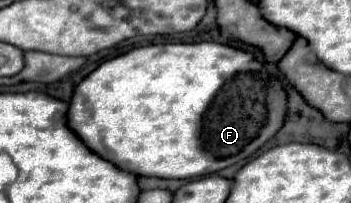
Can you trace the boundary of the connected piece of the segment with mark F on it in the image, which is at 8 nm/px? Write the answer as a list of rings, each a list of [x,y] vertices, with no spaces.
[[[163,43],[131,49],[101,63],[75,89],[67,127],[99,157],[139,177],[193,179],[217,173],[255,153],[283,125],[287,95],[251,53],[221,43]]]

